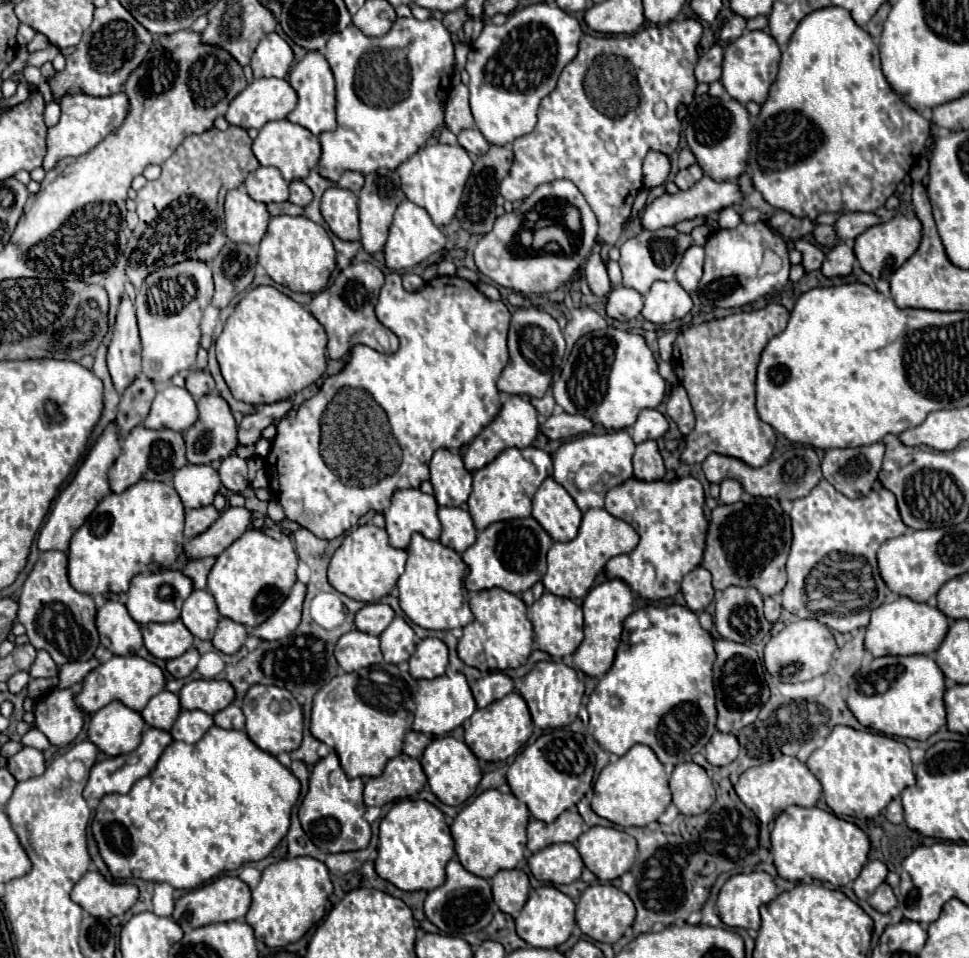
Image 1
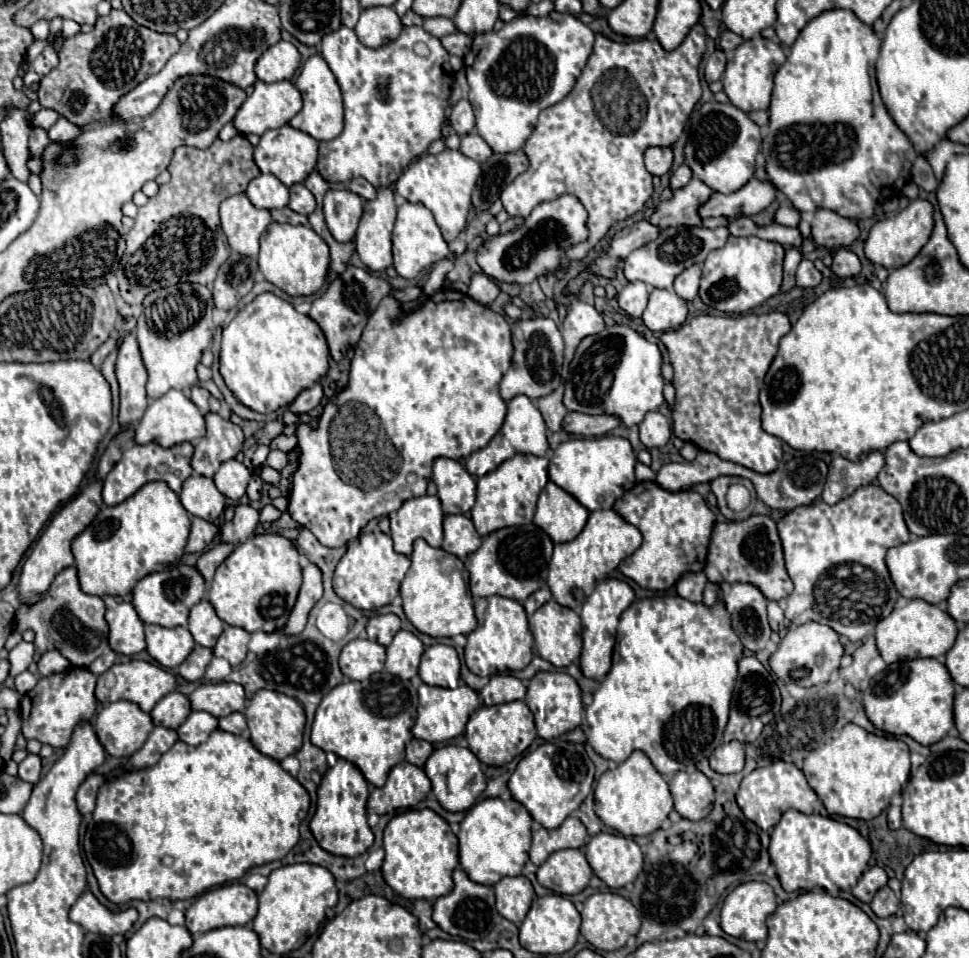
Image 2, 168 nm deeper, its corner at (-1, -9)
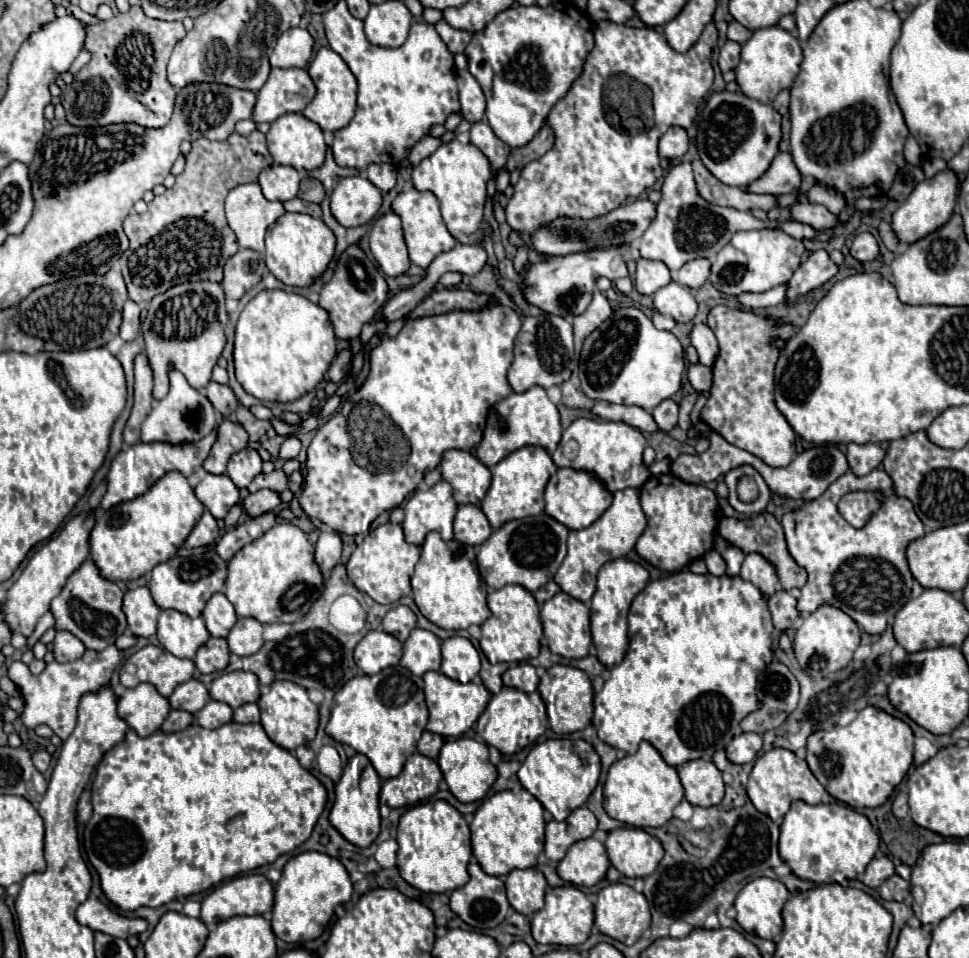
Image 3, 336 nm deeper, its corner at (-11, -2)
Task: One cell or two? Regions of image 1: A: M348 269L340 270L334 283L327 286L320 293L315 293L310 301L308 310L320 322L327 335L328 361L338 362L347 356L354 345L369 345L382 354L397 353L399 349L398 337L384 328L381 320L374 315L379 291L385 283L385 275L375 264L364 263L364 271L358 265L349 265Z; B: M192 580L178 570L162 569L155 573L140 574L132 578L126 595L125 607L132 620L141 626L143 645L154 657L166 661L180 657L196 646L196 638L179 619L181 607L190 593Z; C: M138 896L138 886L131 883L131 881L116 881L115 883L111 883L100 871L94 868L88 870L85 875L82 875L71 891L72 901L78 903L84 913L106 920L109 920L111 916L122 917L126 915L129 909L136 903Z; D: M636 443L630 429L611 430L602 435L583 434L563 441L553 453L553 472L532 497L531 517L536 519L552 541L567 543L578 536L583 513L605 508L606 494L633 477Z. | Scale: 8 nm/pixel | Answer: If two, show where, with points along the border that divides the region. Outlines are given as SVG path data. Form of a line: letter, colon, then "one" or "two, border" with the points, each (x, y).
A: one
B: two, border (178, 619), (167, 622), (148, 622), (141, 626)
C: one
D: two, border (551, 475), (571, 496), (582, 513)

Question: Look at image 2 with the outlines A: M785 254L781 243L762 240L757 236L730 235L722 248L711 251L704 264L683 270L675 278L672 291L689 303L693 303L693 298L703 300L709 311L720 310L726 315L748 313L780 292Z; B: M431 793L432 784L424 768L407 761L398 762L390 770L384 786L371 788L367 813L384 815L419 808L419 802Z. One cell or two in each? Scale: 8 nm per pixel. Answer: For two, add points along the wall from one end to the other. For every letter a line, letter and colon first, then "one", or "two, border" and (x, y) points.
A: two, border (702, 265), (697, 292), (698, 297)
B: one

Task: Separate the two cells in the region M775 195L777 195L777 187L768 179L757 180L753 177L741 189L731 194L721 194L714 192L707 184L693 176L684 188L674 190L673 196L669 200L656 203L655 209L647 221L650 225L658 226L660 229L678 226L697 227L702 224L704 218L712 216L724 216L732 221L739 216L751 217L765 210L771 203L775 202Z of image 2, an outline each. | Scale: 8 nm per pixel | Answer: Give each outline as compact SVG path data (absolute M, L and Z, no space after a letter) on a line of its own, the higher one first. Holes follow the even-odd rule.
M693 176L684 188L674 190L669 200L656 203L647 221L660 229L700 226L703 222L700 209L708 203L713 194L714 191L707 184Z
M753 177L745 186L731 194L714 192L706 205L700 209L701 219L724 216L732 221L739 216L751 217L775 202L777 187L771 181Z

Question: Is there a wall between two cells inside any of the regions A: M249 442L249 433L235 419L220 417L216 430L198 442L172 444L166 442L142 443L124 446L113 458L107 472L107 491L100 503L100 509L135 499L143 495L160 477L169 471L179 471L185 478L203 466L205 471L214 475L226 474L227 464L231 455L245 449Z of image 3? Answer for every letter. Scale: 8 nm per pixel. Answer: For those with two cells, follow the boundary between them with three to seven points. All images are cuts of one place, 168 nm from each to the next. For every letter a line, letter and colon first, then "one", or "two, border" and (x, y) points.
A: two, border (215, 431), (215, 440), (210, 446), (210, 450), (202, 465)

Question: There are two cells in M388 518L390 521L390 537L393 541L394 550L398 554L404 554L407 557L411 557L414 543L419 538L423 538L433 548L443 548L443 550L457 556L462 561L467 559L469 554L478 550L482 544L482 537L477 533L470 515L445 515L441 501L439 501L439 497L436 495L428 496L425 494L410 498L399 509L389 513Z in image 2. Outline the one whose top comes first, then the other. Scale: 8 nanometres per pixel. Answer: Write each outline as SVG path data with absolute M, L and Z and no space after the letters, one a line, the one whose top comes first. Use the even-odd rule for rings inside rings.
M436 495L410 498L399 509L389 513L388 518L390 537L398 554L411 557L414 543L419 538L423 538L433 548L442 545L445 513Z
M469 514L445 515L442 528L444 540L440 547L462 561L481 547L482 537L477 533Z

